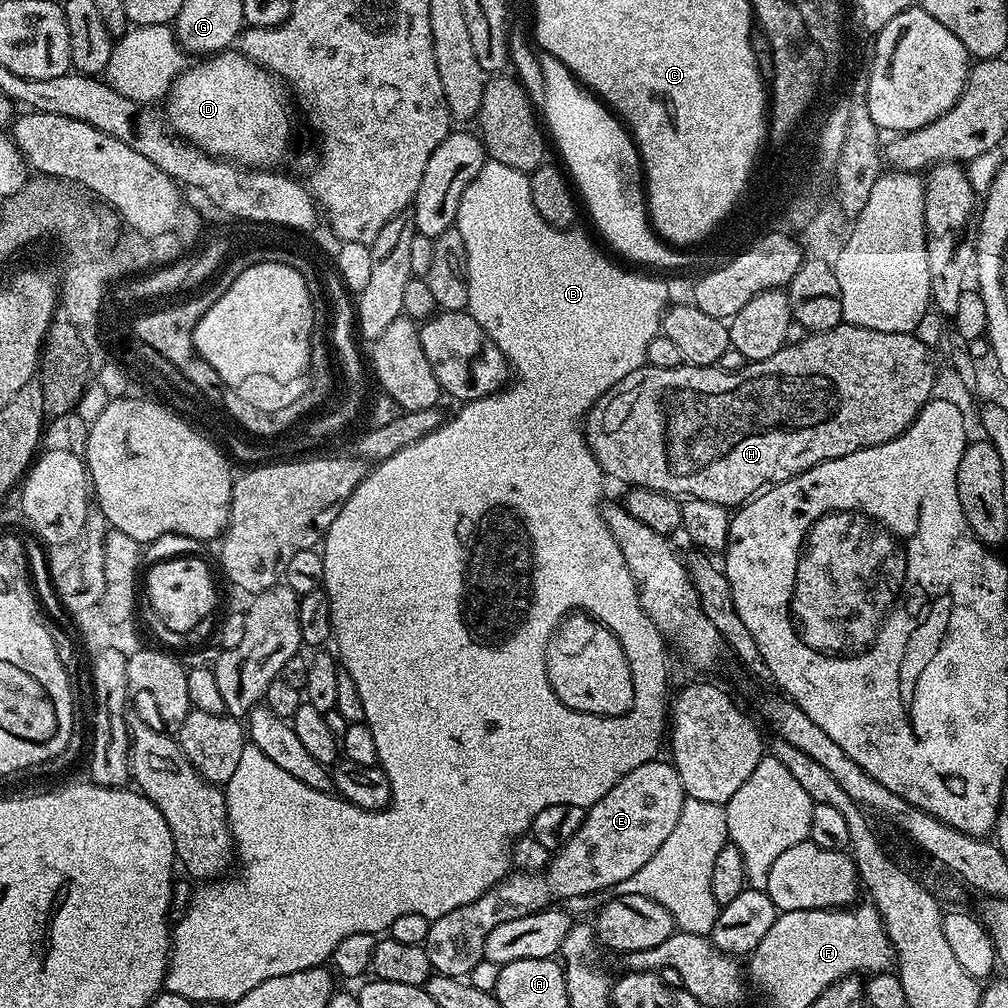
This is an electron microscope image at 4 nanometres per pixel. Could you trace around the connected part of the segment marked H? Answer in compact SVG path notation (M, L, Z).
M839 324L833 328L826 328L822 332L812 332L805 340L795 342L789 342L784 347L778 350L778 354L770 354L770 358L762 358L761 360L754 360L745 363L745 368L736 368L733 372L723 372L723 367L713 366L711 368L703 368L697 364L679 364L676 368L670 370L662 370L661 368L649 368L647 366L634 370L630 374L626 374L626 378L622 378L620 384L615 384L605 395L604 399L599 400L594 407L588 411L588 415L584 422L584 435L590 446L590 450L594 454L594 458L598 462L598 466L604 471L605 477L611 478L612 476L616 480L621 480L624 486L631 486L634 488L649 488L650 490L658 490L659 492L665 492L667 496L675 496L677 498L691 498L694 500L705 500L706 502L718 502L723 508L732 510L741 504L747 504L753 496L764 491L765 488L786 482L790 478L794 478L798 474L802 474L806 470L810 470L814 466L818 466L822 462L827 460L833 460L834 458L842 458L846 454L854 454L858 450L863 448L869 448L870 446L882 446L882 442L890 442L894 438L898 438L910 427L911 424L916 421L916 416L924 409L925 404L929 400L933 399L934 392L932 387L936 384L936 364L932 361L933 349L929 345L923 344L917 338L916 335L910 332L903 332L902 334L886 334L886 330L866 330L862 326L854 326L853 324Z

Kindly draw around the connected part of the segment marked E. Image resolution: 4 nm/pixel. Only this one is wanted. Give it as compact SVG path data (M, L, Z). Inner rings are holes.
M658 758L638 766L637 770L632 770L629 774L624 775L598 802L592 804L586 810L578 833L574 834L566 846L560 848L551 857L548 867L542 873L511 873L474 902L460 906L457 910L452 910L431 921L422 947L430 960L433 971L439 976L460 979L467 977L470 970L484 959L486 935L490 934L490 931L494 930L499 923L538 912L560 902L562 898L578 898L610 887L619 887L622 881L630 878L630 875L649 862L662 843L666 842L667 835L674 830L686 799L676 768L669 761L662 761L663 759Z

